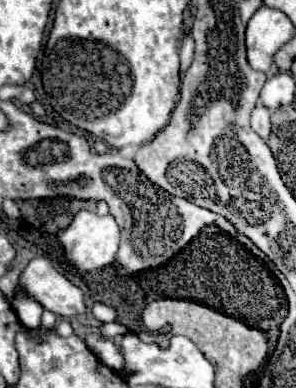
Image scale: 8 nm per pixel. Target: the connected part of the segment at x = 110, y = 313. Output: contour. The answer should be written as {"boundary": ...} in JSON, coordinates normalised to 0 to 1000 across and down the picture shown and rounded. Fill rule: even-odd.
{"boundary":[[[311,789],[304,799],[311,799],[318,820],[338,830],[385,830],[385,820],[392,820],[392,799],[372,789]]]}

